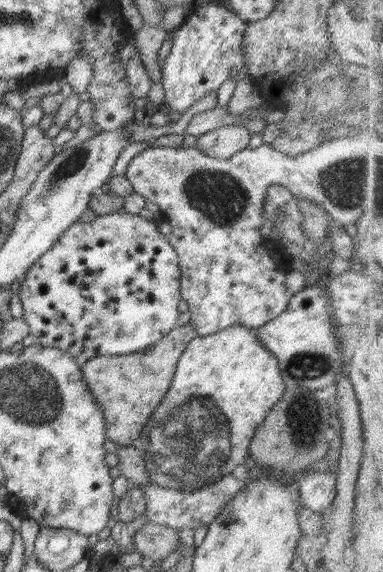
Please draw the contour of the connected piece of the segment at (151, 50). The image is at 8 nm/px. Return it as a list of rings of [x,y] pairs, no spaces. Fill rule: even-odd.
[[[144,23],[139,30],[133,32],[133,36],[138,54],[140,54],[140,61],[148,72],[150,80],[158,87],[159,82],[163,81],[163,66],[157,60],[157,52],[160,50],[161,44],[165,42],[167,33],[162,28],[155,28]]]

